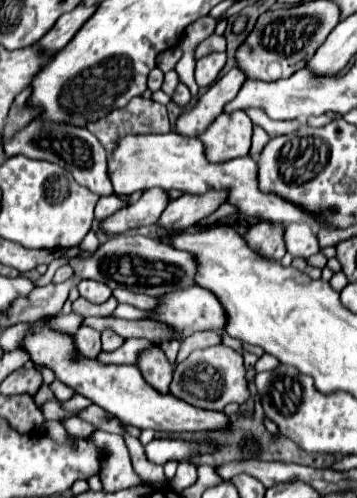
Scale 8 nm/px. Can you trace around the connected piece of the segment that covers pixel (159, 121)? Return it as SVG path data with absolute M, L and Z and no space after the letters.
M134 97L124 109L114 109L104 119L86 125L98 141L110 151L114 141L124 135L142 135L142 133L168 133L170 121L164 105L154 103L152 99Z

